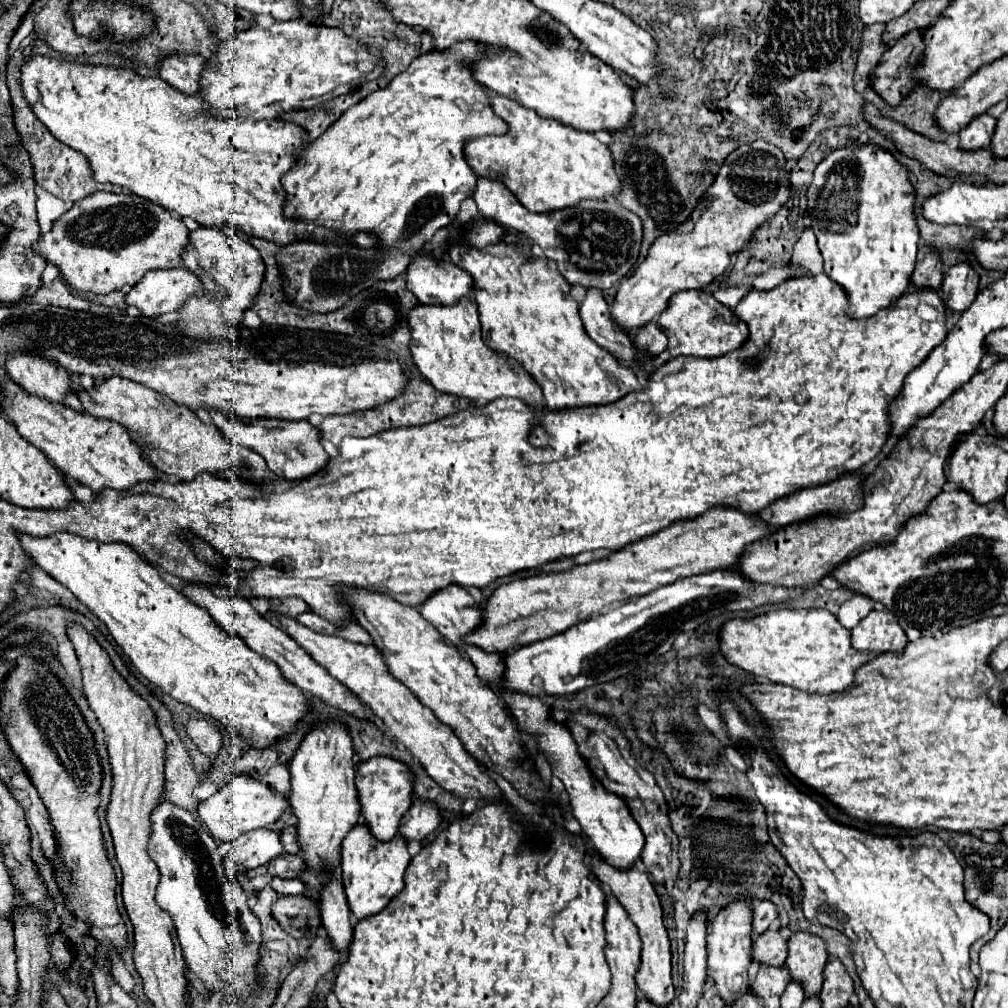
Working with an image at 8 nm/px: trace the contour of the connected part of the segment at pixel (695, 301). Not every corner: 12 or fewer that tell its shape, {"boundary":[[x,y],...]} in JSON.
{"boundary":[[705,290],[671,298],[657,318],[669,354],[715,358],[749,336]]}

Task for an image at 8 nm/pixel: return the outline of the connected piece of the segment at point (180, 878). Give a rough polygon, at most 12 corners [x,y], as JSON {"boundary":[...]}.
{"boundary":[[161,800],[149,856],[189,970],[259,994],[261,922],[217,842]]}

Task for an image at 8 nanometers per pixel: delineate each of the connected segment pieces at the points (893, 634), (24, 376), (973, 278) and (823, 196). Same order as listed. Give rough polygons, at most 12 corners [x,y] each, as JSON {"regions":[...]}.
{"regions":[[[871,610],[851,646],[901,652],[907,636],[889,610]],[[9,356],[11,380],[65,404],[71,374],[45,358]],[[967,260],[947,270],[941,296],[951,312],[975,300],[979,274]],[[889,150],[829,152],[807,188],[849,316],[909,290],[915,188]]]}

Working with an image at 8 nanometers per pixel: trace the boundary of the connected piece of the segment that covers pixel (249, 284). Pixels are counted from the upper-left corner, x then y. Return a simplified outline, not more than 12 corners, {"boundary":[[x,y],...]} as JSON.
{"boundary":[[191,232],[183,264],[205,298],[179,310],[179,332],[237,340],[265,264],[241,236]]}

